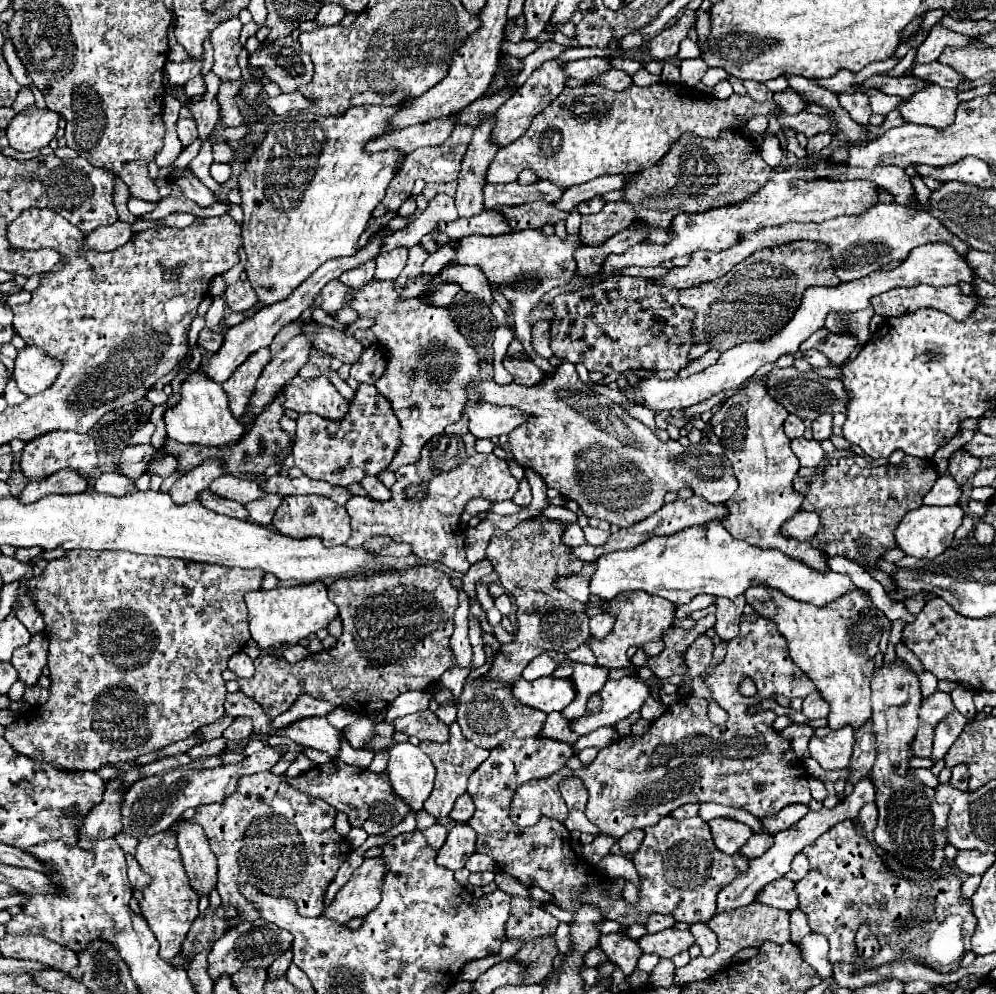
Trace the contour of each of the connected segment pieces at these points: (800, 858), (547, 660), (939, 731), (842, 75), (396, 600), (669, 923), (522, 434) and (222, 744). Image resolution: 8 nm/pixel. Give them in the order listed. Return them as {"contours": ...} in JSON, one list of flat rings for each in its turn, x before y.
{"contours":[[[797,854,797,856,793,858,793,862,791,862,791,870,785,874,785,878,797,882,797,880,805,878,807,872,809,872,809,860,807,860,803,854]],[[541,654,527,664,527,668,523,670,523,678,537,680,541,676,551,676,555,672,555,668,557,668,557,664,553,662,553,658,549,654]],[[957,710,949,712,949,716,937,724,931,760,939,760,939,758,943,758,947,754,947,750,951,748,951,744,963,732,963,726,965,724,967,724,967,718,961,716,961,712,957,712]],[[837,72,837,74,831,76,831,78,815,80,815,84,817,84,817,86,823,86,823,88,835,92,835,94,841,94,841,92,855,92,855,88,851,86,851,84,853,84,853,78,855,78,853,72,851,72,851,74,849,74,849,72]],[[411,566,393,572,393,576,371,576,371,580,357,580,357,576,353,576,349,580,335,580,329,584,329,600,337,604,343,620,343,634,337,646,311,654,297,664,289,664,285,658,265,654,255,660,253,678,239,678,241,692,261,704,271,718,283,714,301,694,311,694,337,706,349,704,353,712,369,716,371,712,387,708,387,704,403,692,427,690,431,684,439,682,445,670,455,666,449,638,453,634,457,592,451,586,451,578,443,570,433,566]],[[653,914,647,922,647,932,659,932,665,928,673,928,677,924,677,920,673,920,673,916,663,916,663,914]],[[563,362,555,370,555,374,547,376,537,386,521,386,515,382,499,386,493,380,485,380,475,384,475,392,485,402,519,406,521,410,531,414,531,420,509,434,508,443,513,458,523,468,531,468,533,472,537,472,549,488,555,488,559,494,575,500,587,518,599,518,609,524,629,528,645,520,647,516,653,516,653,512,663,506,663,496,667,492,689,488,693,490,693,494,709,500,711,504,723,504,737,490,737,478,733,476,729,460,725,460,721,444,699,442,681,446,675,440,663,442,651,428,629,416,629,412,615,404,611,398,593,394,589,386,579,380,577,370,571,362]],[[215,738,215,740,207,740,207,742,197,744,187,754,191,758,209,758,209,756,221,756,225,748,227,748,227,740,225,738]]]}

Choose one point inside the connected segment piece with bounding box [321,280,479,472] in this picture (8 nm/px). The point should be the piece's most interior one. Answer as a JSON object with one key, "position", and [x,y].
{"position":[430,367]}

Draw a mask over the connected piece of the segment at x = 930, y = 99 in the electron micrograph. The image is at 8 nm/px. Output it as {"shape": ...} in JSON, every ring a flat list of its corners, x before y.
{"shape":[[931,84,925,90,913,94,909,102,899,108,899,112,905,122,925,124,937,130,945,130,949,128,949,124,953,124,957,106,959,106,957,90]]}

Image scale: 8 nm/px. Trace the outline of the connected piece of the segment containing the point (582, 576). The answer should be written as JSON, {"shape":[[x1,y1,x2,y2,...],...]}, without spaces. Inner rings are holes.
{"shape":[[585,562,579,574,557,580,557,588,561,588,569,596,585,604,589,602,589,581,595,569,593,562]]}

